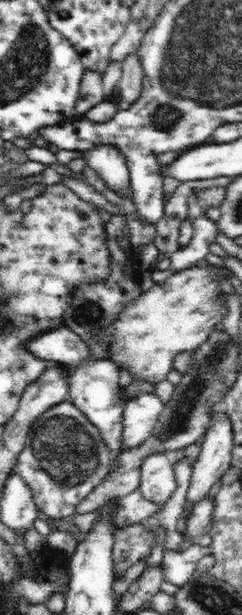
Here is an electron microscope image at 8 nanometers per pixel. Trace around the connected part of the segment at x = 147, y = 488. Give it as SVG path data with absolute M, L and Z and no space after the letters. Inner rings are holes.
M164 454L151 455L149 458L143 461L141 469L141 482L139 489L147 501L156 503L159 506L159 510L167 503L167 500L177 487L177 481L175 479L174 464Z

